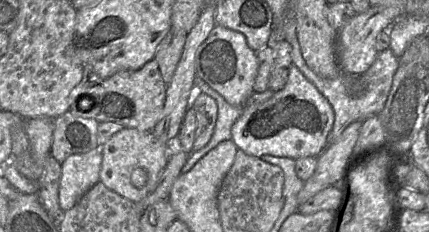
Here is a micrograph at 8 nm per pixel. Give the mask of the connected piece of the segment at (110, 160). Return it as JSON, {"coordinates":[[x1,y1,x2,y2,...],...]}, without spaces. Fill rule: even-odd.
{"coordinates":[[124,127,101,147,100,181,110,190,133,202,140,202,152,192,167,166,170,145,160,142,152,131]]}

